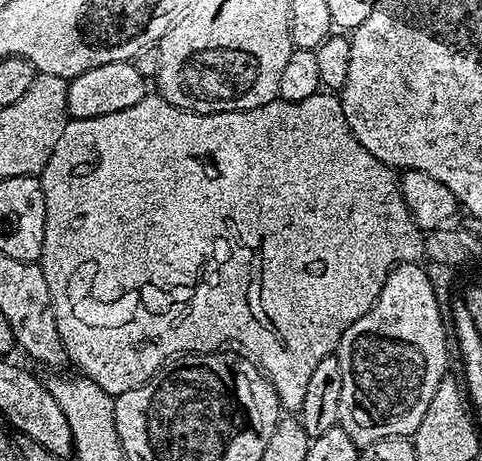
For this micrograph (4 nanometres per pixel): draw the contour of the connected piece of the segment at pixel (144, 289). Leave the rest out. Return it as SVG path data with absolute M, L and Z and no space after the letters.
M320 90L316 95L304 98L300 102L276 99L270 104L262 107L254 107L246 111L214 112L212 115L184 111L182 108L174 107L157 94L148 94L136 106L128 106L128 110L116 110L112 114L100 114L100 118L73 118L67 119L64 126L64 134L56 142L56 150L52 150L52 158L44 166L40 174L42 189L44 190L44 206L46 207L46 221L44 222L44 250L42 251L41 266L44 278L48 282L50 291L50 308L54 311L56 318L56 330L60 330L60 342L66 351L66 359L71 365L75 364L77 371L87 376L100 390L104 390L112 397L124 394L128 390L136 390L146 380L150 379L163 364L171 358L188 352L217 352L223 346L230 343L239 344L241 351L248 354L249 359L264 373L267 380L276 390L279 405L286 408L287 413L294 414L299 411L304 402L304 394L308 390L308 381L312 378L312 370L320 363L320 358L331 355L337 349L340 338L356 318L360 318L376 302L388 274L396 264L412 264L423 259L423 233L420 231L416 221L410 217L408 206L402 197L402 189L395 173L387 164L380 163L352 134L348 122L344 118L341 99L329 91Z

